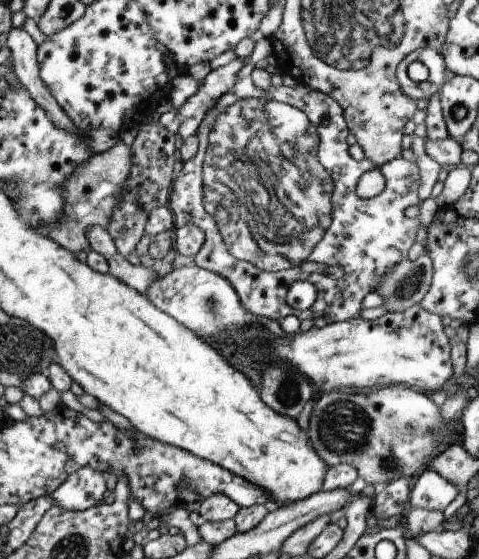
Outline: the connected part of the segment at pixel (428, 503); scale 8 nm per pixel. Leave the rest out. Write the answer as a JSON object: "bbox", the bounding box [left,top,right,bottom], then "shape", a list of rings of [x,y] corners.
{"bbox":[410,468,458,513],"shape":[[[429,468],[418,475],[410,493],[410,509],[426,509],[443,513],[445,507],[454,500],[458,491]]]}

